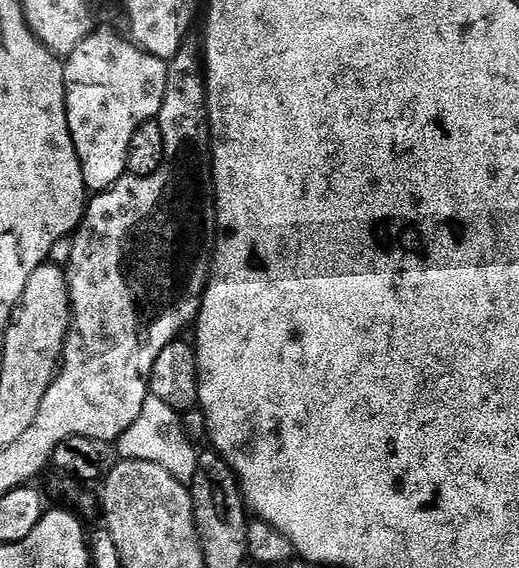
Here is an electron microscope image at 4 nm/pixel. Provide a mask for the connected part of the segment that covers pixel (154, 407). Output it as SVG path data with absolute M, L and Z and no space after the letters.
M150 394L143 403L138 419L130 426L130 430L126 430L126 434L120 436L116 442L118 456L125 460L154 462L155 465L162 466L176 481L186 486L191 485L197 469L199 451L194 448L184 432L181 420L183 420L181 415L172 407Z

